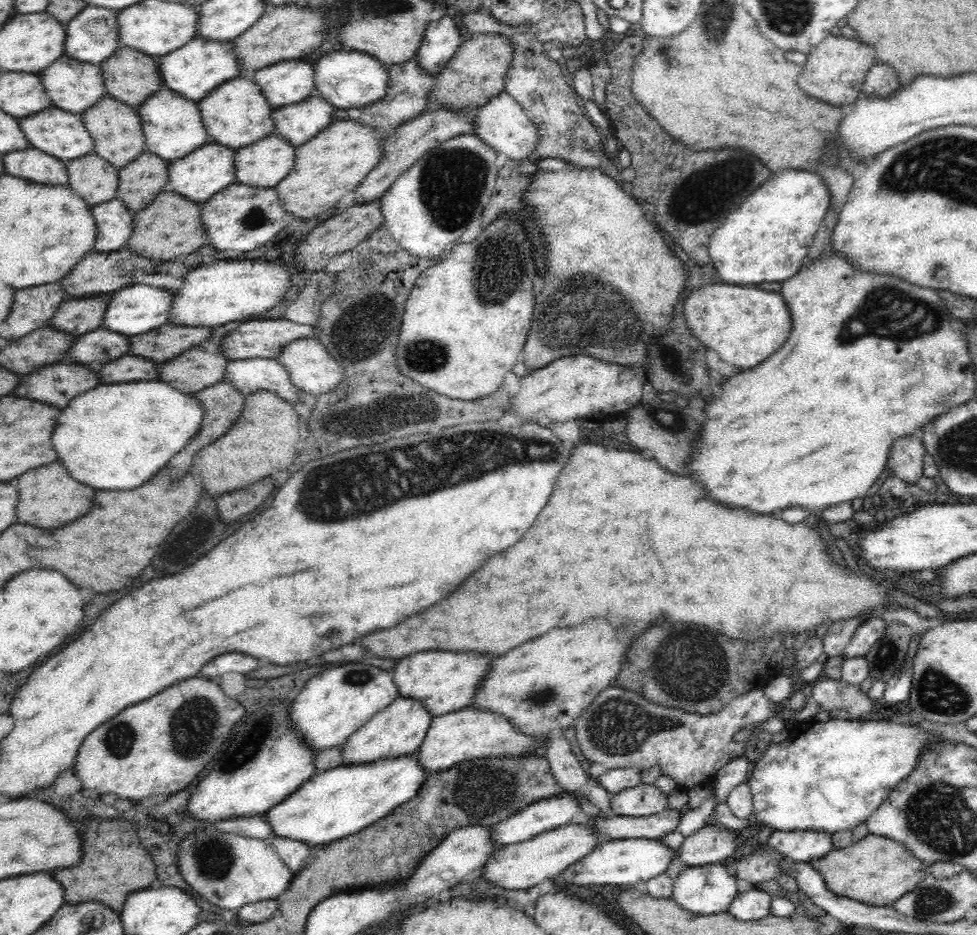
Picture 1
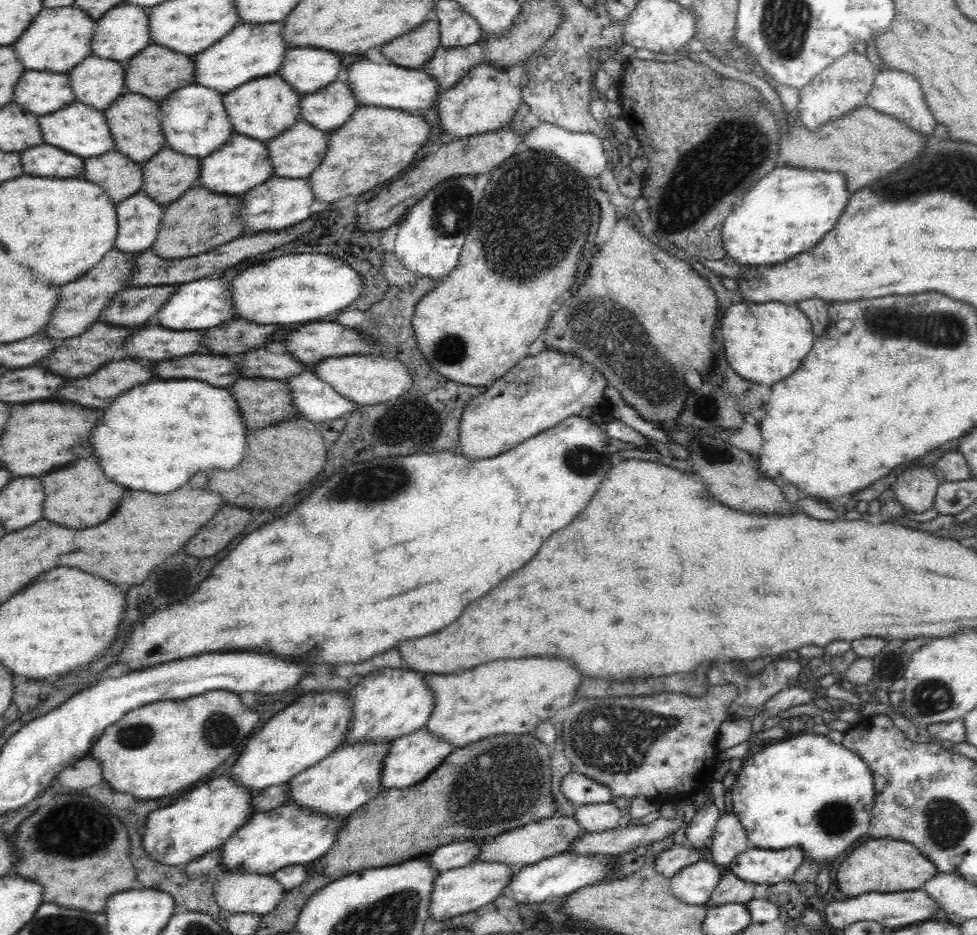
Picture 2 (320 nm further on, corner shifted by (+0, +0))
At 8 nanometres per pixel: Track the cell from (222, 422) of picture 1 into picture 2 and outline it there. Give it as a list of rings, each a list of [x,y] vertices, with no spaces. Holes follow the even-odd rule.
[[[242,378],[228,388],[236,398],[248,432],[300,416],[287,381]]]

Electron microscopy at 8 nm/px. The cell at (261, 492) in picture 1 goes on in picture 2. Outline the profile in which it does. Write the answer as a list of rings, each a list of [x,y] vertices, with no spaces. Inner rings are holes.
[[[222,506],[218,514],[184,546],[188,556],[208,558],[226,548],[248,524],[250,512],[234,506]]]

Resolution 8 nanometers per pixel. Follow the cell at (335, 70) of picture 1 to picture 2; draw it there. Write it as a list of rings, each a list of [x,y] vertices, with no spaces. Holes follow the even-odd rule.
[[[364,58],[360,62],[354,63],[350,68],[344,71],[343,77],[347,83],[351,86],[357,101],[360,106],[376,106],[390,109],[400,109],[402,111],[416,112],[418,108],[436,108],[439,96],[444,93],[444,90],[439,89],[439,82],[432,78],[426,70],[409,69],[408,67],[401,67],[389,63],[374,63],[369,59]]]

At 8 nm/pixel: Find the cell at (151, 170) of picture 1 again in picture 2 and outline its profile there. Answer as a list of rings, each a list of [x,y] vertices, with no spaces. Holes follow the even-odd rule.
[[[167,147],[143,164],[141,191],[167,206],[182,198],[188,189],[199,184],[201,159]]]

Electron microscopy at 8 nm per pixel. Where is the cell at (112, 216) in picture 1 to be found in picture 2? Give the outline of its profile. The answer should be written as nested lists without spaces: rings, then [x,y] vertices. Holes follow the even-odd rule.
[[[140,192],[117,203],[118,234],[115,247],[124,252],[140,253],[152,248],[162,220],[162,208],[148,194]]]

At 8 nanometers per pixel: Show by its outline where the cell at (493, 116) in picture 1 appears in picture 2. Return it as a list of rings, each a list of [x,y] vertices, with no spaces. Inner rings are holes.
[[[544,121],[538,127],[530,128],[528,133],[523,136],[523,143],[538,152],[549,152],[554,156],[568,162],[574,166],[578,172],[582,172],[584,177],[592,178],[602,174],[606,168],[615,167],[607,158],[603,141],[592,133],[573,133]]]

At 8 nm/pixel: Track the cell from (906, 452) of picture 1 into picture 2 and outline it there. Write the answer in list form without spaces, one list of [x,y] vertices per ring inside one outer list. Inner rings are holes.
[[[912,468],[902,472],[892,488],[896,500],[916,514],[932,510],[939,480],[930,468]]]

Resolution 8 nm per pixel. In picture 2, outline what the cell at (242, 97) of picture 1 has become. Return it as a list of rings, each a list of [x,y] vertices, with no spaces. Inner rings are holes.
[[[276,73],[239,85],[224,94],[223,103],[236,133],[267,142],[280,136],[301,118],[301,98],[302,95]]]

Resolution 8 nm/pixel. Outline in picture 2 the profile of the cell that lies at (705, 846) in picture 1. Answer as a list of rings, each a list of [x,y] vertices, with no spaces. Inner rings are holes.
[[[675,844],[655,854],[653,865],[656,872],[670,879],[680,868],[699,861],[703,857],[707,857],[706,851],[692,849],[688,844]]]

